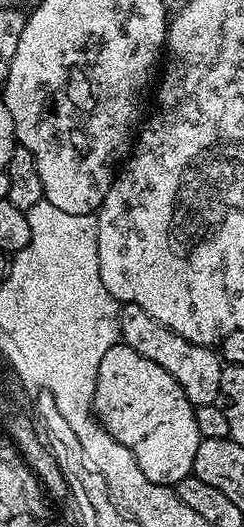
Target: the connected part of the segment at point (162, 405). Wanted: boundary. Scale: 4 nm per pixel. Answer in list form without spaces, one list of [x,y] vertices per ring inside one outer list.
[[[120,341],[107,349],[103,361],[99,361],[93,409],[105,432],[115,437],[119,445],[131,449],[147,481],[173,487],[193,474],[195,449],[199,449],[202,440],[199,425],[195,425],[194,405],[179,389],[179,381],[155,361],[139,357],[135,349]]]

